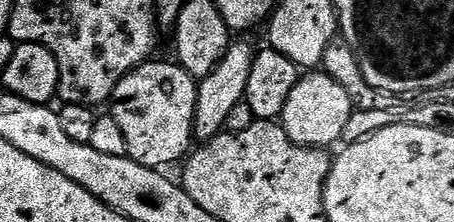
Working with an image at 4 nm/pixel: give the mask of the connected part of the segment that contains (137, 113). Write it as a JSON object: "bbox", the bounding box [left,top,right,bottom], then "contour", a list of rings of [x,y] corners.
{"bbox":[110,62,198,169],"contour":[[[146,62],[118,81],[110,100],[110,113],[126,136],[127,158],[138,165],[164,169],[167,163],[179,164],[193,146],[198,83],[179,62],[156,62]]]}

